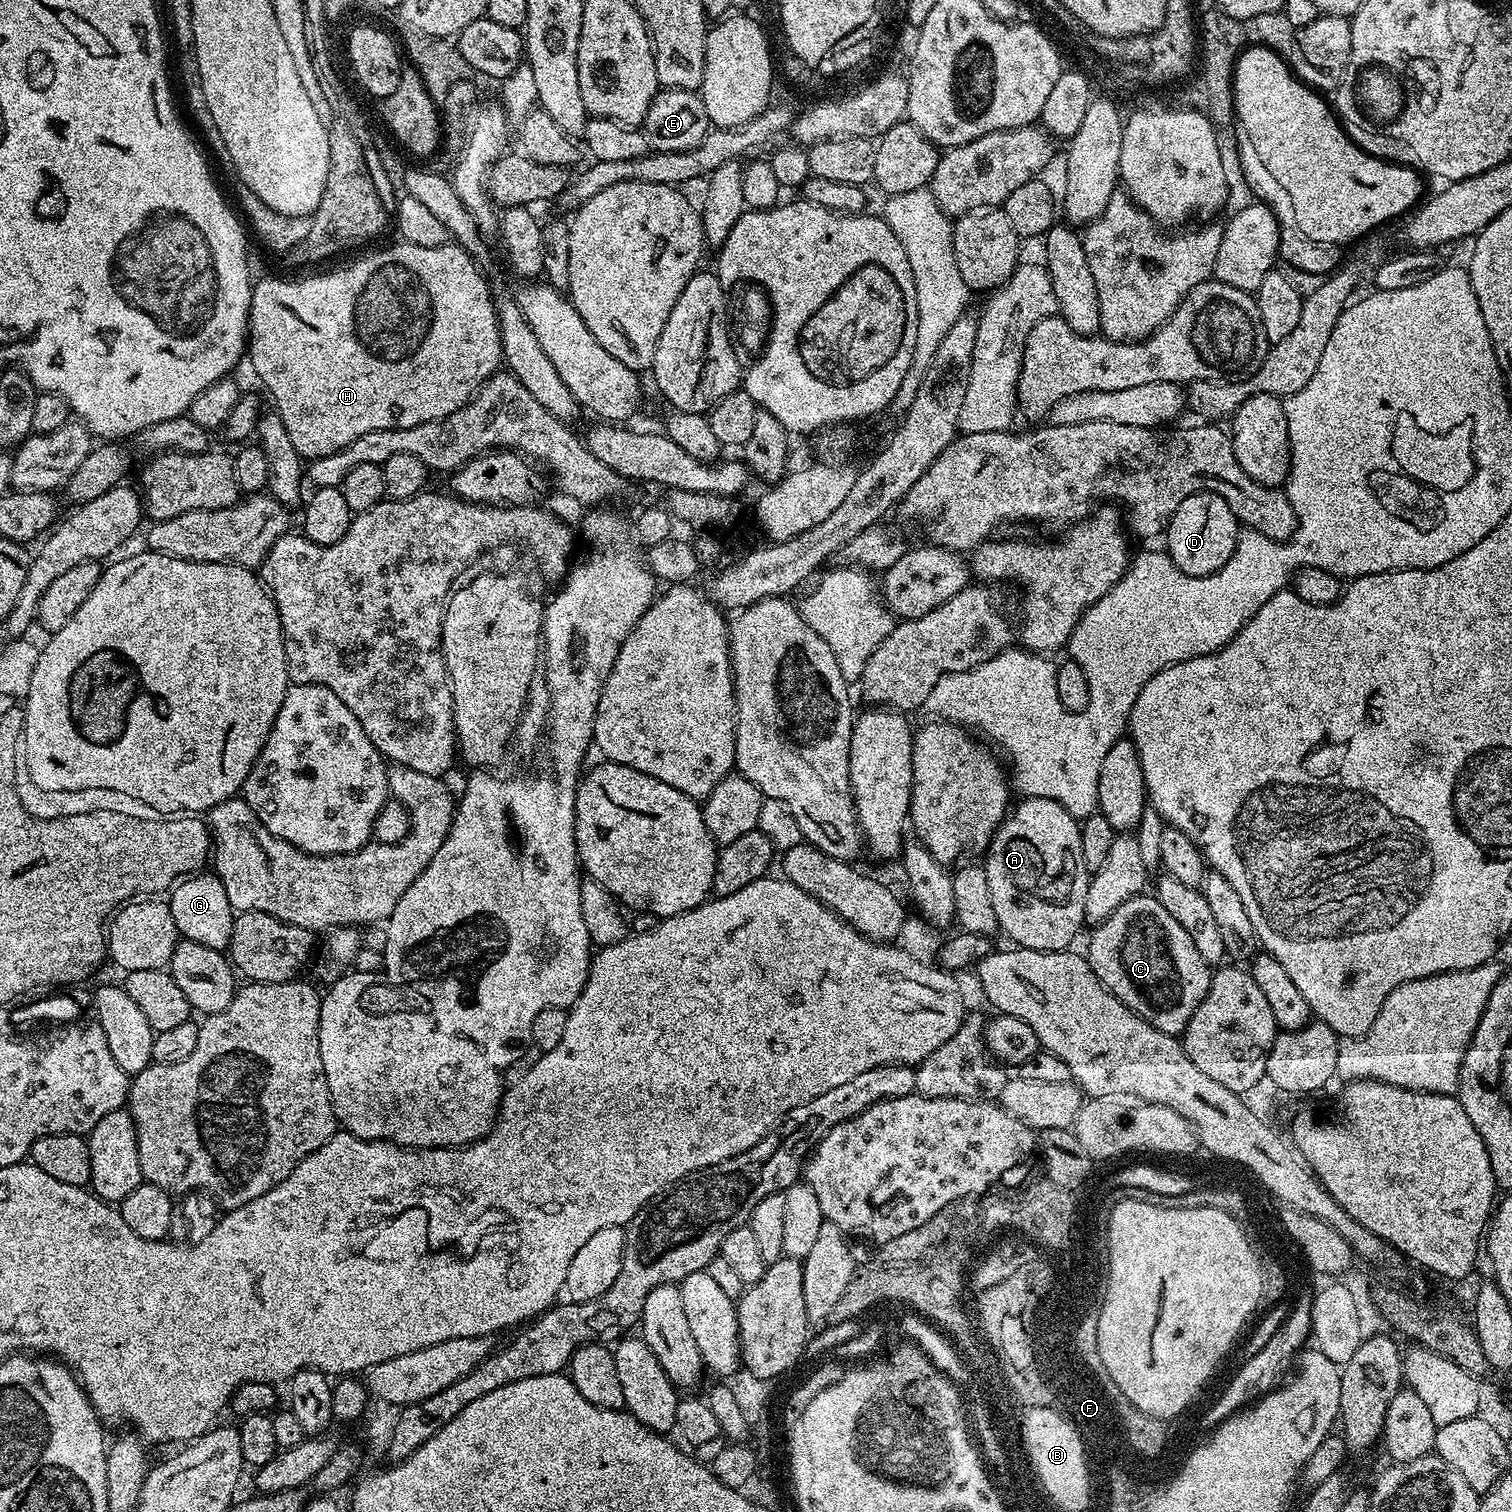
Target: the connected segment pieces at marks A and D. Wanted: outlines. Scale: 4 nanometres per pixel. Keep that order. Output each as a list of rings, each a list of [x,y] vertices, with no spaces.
[[[1027,797],[1020,802],[997,828],[986,849],[988,861],[982,864],[986,883],[990,886],[990,899],[994,901],[994,918],[1000,923],[999,931],[1005,932],[1013,945],[1039,952],[1062,952],[1073,947],[1072,939],[1085,927],[1090,873],[1082,858],[1082,824],[1069,814],[1066,806],[1050,798]]]
[[[1196,492],[1174,510],[1166,529],[1166,551],[1178,570],[1191,576],[1209,576],[1230,562],[1230,554],[1234,554],[1241,531],[1242,525],[1234,518],[1234,510],[1226,506],[1226,498]]]

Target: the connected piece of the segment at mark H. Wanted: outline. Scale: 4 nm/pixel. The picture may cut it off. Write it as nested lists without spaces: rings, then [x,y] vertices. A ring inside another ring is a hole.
[[[399,242],[400,244],[392,244],[389,248],[384,248],[381,252],[372,252],[369,256],[364,256],[361,260],[356,260],[353,264],[348,264],[345,268],[336,268],[333,272],[324,272],[321,276],[304,276],[301,280],[259,280],[257,279],[252,286],[252,301],[250,302],[250,310],[248,311],[248,339],[246,344],[246,352],[250,357],[252,355],[252,368],[256,371],[258,379],[264,383],[266,391],[272,395],[274,403],[274,411],[282,418],[282,426],[286,426],[286,431],[290,434],[290,442],[294,442],[294,450],[298,450],[298,454],[304,457],[305,461],[311,462],[334,454],[338,450],[342,450],[346,446],[350,446],[350,442],[354,442],[358,438],[362,438],[362,434],[370,434],[374,430],[386,430],[387,428],[413,428],[419,424],[425,424],[431,420],[441,420],[450,414],[454,414],[454,410],[464,407],[473,396],[476,395],[481,384],[489,380],[490,377],[501,367],[504,359],[504,351],[502,350],[502,342],[500,341],[500,317],[496,315],[496,300],[492,292],[488,289],[488,280],[480,273],[477,261],[470,255],[465,248],[461,248],[455,242],[449,242],[442,246],[414,246],[407,242]]]

